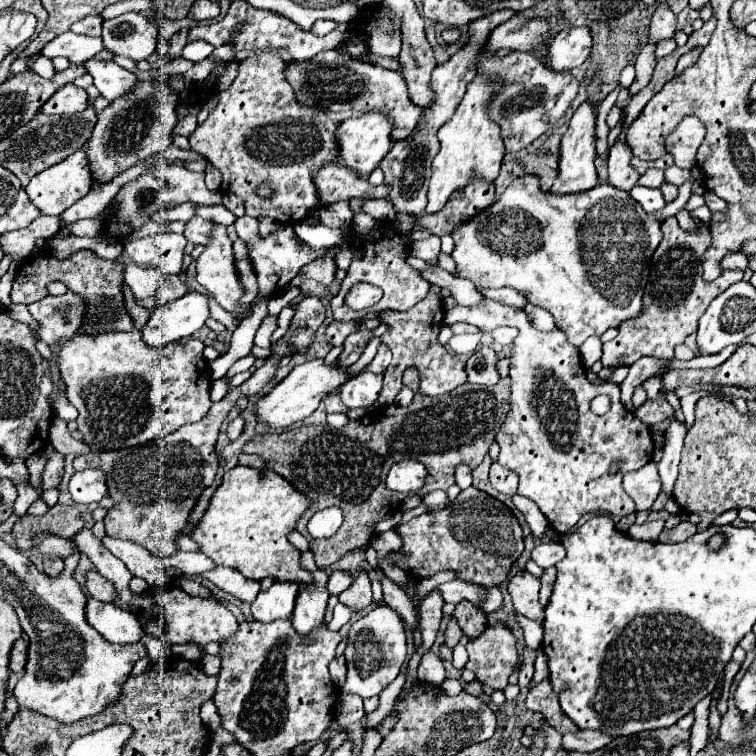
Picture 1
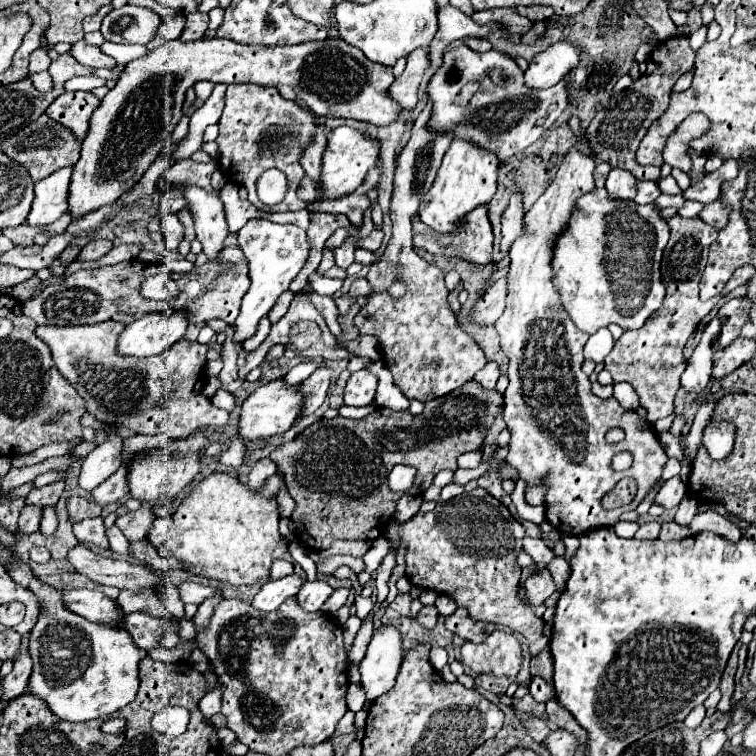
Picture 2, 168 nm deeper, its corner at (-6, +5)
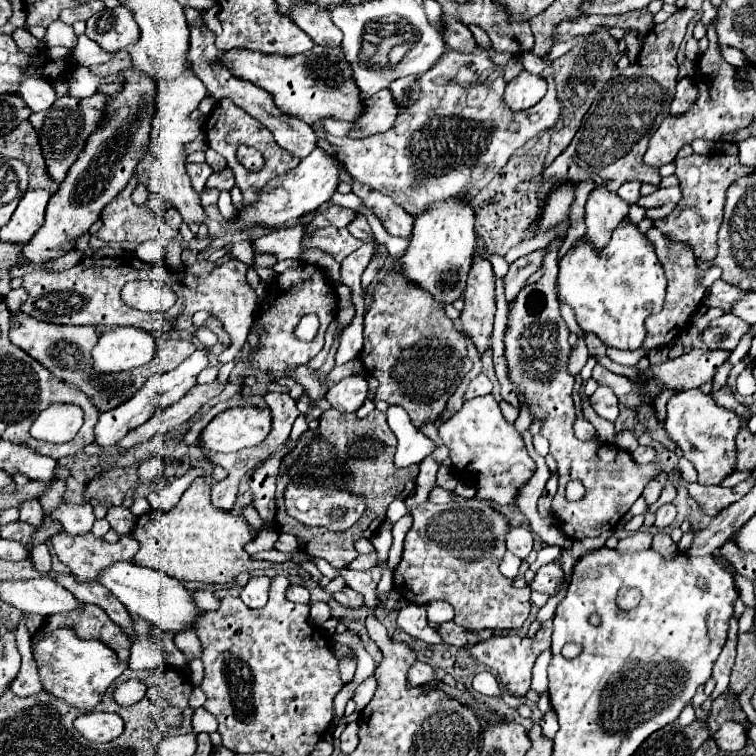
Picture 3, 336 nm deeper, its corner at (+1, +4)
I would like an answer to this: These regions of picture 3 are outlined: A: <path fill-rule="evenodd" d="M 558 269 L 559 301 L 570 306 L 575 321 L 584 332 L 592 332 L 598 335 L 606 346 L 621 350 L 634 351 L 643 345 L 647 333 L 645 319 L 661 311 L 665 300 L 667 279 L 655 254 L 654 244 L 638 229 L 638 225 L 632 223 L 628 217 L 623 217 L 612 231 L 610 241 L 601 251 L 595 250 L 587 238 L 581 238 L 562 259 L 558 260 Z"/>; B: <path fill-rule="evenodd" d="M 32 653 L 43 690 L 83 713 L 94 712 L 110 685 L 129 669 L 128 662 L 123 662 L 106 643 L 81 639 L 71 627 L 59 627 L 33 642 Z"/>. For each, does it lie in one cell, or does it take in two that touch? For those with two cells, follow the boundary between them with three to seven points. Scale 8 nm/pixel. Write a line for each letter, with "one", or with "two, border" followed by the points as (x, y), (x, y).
A: one
B: one

